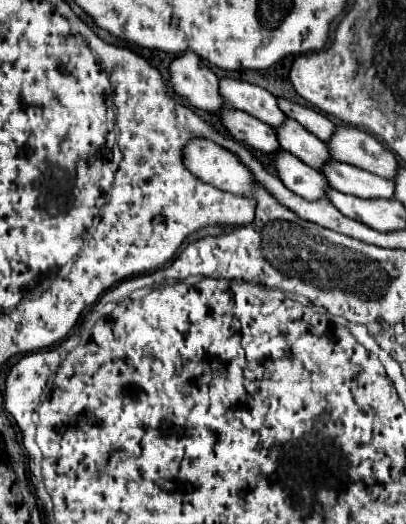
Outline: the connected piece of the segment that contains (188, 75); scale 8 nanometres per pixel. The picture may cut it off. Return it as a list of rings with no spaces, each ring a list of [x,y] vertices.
[[[185,53],[171,63],[173,89],[185,97],[193,107],[209,113],[219,113],[225,107],[225,99],[219,95],[217,75],[201,63],[195,53]]]

